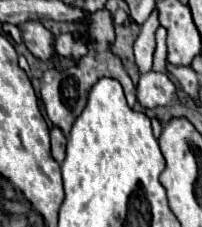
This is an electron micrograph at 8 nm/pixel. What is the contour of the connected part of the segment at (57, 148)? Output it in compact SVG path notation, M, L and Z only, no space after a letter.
M52 126L52 130L50 130L50 138L52 138L52 156L54 156L58 162L62 162L62 158L64 158L64 150L66 150L66 136L62 134L60 128Z

